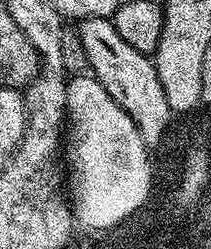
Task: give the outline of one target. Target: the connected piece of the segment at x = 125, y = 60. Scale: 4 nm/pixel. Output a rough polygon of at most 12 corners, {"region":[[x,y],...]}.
{"region":[[106,17],[79,22],[91,76],[134,119],[144,144],[174,111],[153,58]]}

